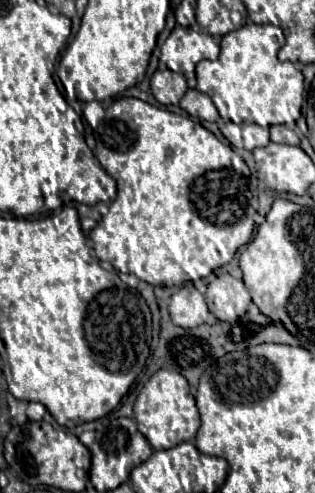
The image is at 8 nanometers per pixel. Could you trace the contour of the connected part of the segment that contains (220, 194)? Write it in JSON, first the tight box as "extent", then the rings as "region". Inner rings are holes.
{"extent":[90,98,256,286],"region":[[[118,98],[106,110],[106,116],[98,124],[94,138],[96,138],[96,158],[102,164],[102,168],[116,180],[118,194],[116,194],[116,200],[110,204],[108,214],[102,216],[100,222],[96,224],[96,228],[90,232],[90,240],[94,242],[96,256],[100,260],[104,260],[104,262],[110,262],[118,272],[136,274],[140,280],[144,280],[144,282],[148,282],[152,286],[180,286],[184,282],[192,282],[192,280],[204,278],[212,270],[228,264],[234,258],[236,250],[240,246],[248,244],[248,240],[252,238],[252,232],[254,232],[254,214],[256,214],[256,210],[252,208],[252,198],[254,198],[254,192],[256,192],[256,190],[252,190],[252,180],[232,168],[232,154],[234,154],[234,150],[228,144],[222,144],[198,120],[184,118],[184,116],[174,114],[170,110],[164,110],[164,108],[152,106],[148,102],[142,102],[138,98]]]}

